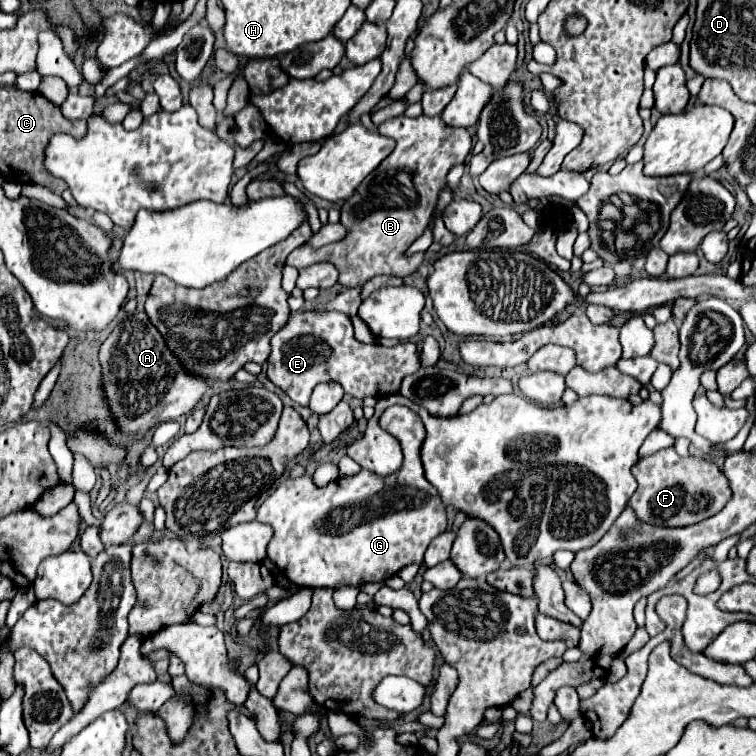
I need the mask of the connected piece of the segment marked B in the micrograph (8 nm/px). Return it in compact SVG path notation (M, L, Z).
M397 116L385 120L379 126L379 134L385 134L397 142L395 150L359 184L351 198L341 206L341 224L347 228L347 236L339 242L314 249L300 246L289 254L287 264L295 268L307 268L317 262L331 262L339 270L339 284L343 288L363 286L377 274L409 276L421 262L423 254L415 252L407 256L411 242L425 230L439 192L445 188L445 176L455 164L463 164L471 150L471 136L465 128L447 128L441 116Z

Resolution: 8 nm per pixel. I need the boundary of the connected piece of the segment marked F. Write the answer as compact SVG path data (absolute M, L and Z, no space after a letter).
M665 448L651 456L639 458L633 466L633 476L639 488L629 500L629 506L639 520L645 520L653 526L697 524L717 514L731 498L729 480L713 462L697 456L681 458L673 448Z

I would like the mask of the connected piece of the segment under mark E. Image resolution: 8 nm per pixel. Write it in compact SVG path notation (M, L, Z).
M293 312L287 324L271 338L267 378L279 386L293 402L307 406L311 392L321 382L339 382L353 398L389 396L399 392L401 380L421 368L415 342L399 342L395 348L363 344L355 340L349 316L341 312Z

